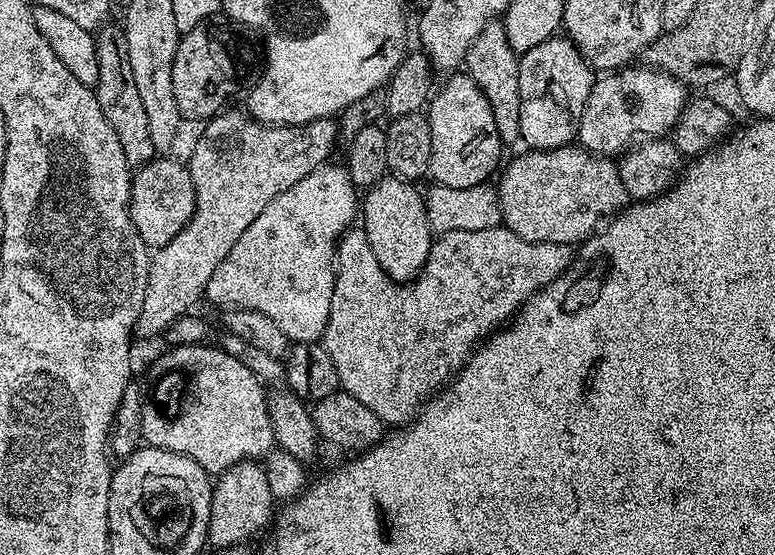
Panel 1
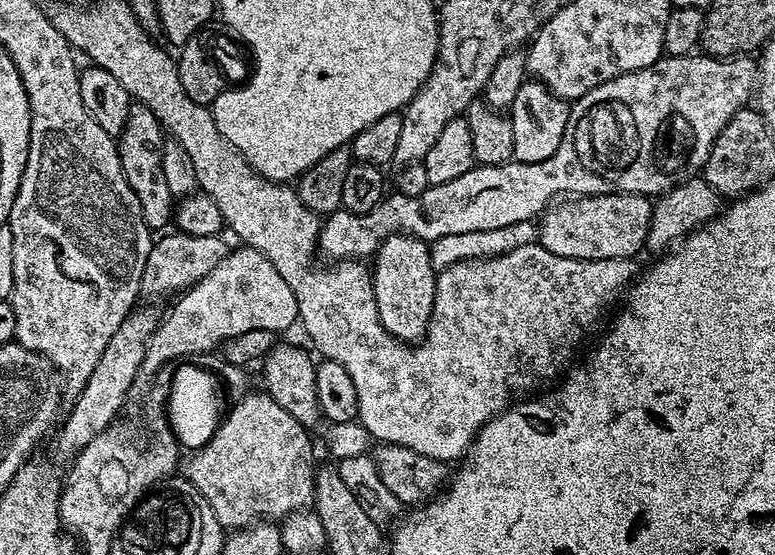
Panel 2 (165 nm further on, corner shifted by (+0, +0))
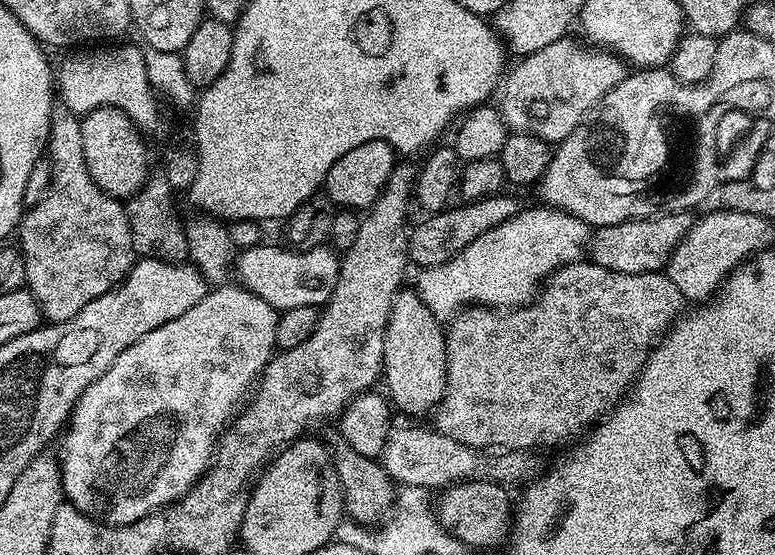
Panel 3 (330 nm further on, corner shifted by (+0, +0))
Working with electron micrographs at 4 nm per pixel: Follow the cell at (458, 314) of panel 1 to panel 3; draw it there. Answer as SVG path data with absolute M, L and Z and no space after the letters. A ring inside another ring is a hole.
M591 262L563 264L557 272L552 273L547 280L543 281L532 303L519 308L497 310L487 306L465 307L451 317L452 325L447 325L446 328L444 341L448 355L448 381L444 397L440 399L434 412L435 427L450 438L477 450L522 452L537 450L536 448L542 447L543 444L560 444L563 440L572 439L575 441L620 403L625 393L631 389L636 377L640 375L644 363L648 361L649 352L669 327L676 323L678 317L685 311L684 307L686 308L686 301L683 294L678 290L678 286L674 286L674 282L670 282L670 278L663 271L622 274L614 270L606 270Z

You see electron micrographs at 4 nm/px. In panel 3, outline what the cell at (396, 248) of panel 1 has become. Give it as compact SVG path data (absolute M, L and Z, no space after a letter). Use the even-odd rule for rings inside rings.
M401 290L396 293L390 318L386 322L384 334L384 366L382 369L383 383L388 383L386 389L391 403L400 408L408 416L424 416L433 411L444 397L446 382L448 381L448 355L446 354L445 329L440 328L441 321L422 302L422 298L415 290Z

